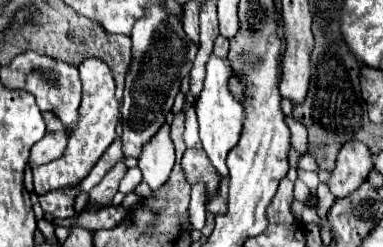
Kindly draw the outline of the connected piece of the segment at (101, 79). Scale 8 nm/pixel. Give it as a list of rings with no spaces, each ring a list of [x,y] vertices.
[[[90,58],[90,60],[84,60],[78,70],[80,70],[82,86],[84,86],[80,122],[74,128],[74,132],[70,134],[70,142],[68,142],[64,156],[32,170],[34,190],[38,196],[52,188],[62,188],[66,184],[80,182],[90,172],[94,162],[98,162],[98,156],[102,156],[102,152],[116,138],[114,130],[116,130],[116,124],[120,122],[120,102],[114,98],[114,80],[110,78],[110,68],[106,68],[106,64],[102,64],[102,60]]]

